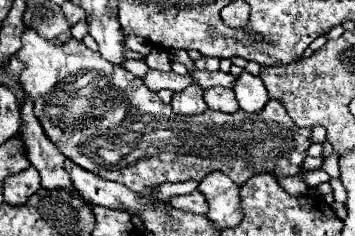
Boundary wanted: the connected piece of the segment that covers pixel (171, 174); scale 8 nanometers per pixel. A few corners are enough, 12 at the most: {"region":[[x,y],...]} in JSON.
{"region":[[74,37],[16,57],[44,133],[136,193],[300,171],[282,101],[176,115]]}

